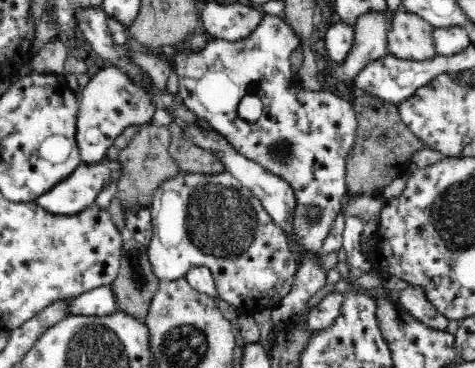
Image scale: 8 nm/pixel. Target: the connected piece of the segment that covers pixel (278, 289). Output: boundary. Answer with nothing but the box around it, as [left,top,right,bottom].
[147,171,297,314]

